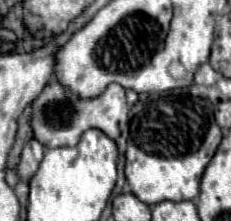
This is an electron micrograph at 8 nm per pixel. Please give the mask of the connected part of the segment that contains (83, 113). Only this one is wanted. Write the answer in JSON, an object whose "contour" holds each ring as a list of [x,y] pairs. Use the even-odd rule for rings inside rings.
{"contour":[[[51,80],[45,84],[43,92],[31,102],[31,128],[33,138],[39,140],[47,148],[59,148],[59,146],[75,146],[81,138],[81,134],[89,128],[99,128],[113,140],[119,136],[119,120],[121,114],[127,110],[125,90],[119,84],[109,84],[107,90],[97,98],[79,98],[69,88],[63,88],[57,80]]]}

